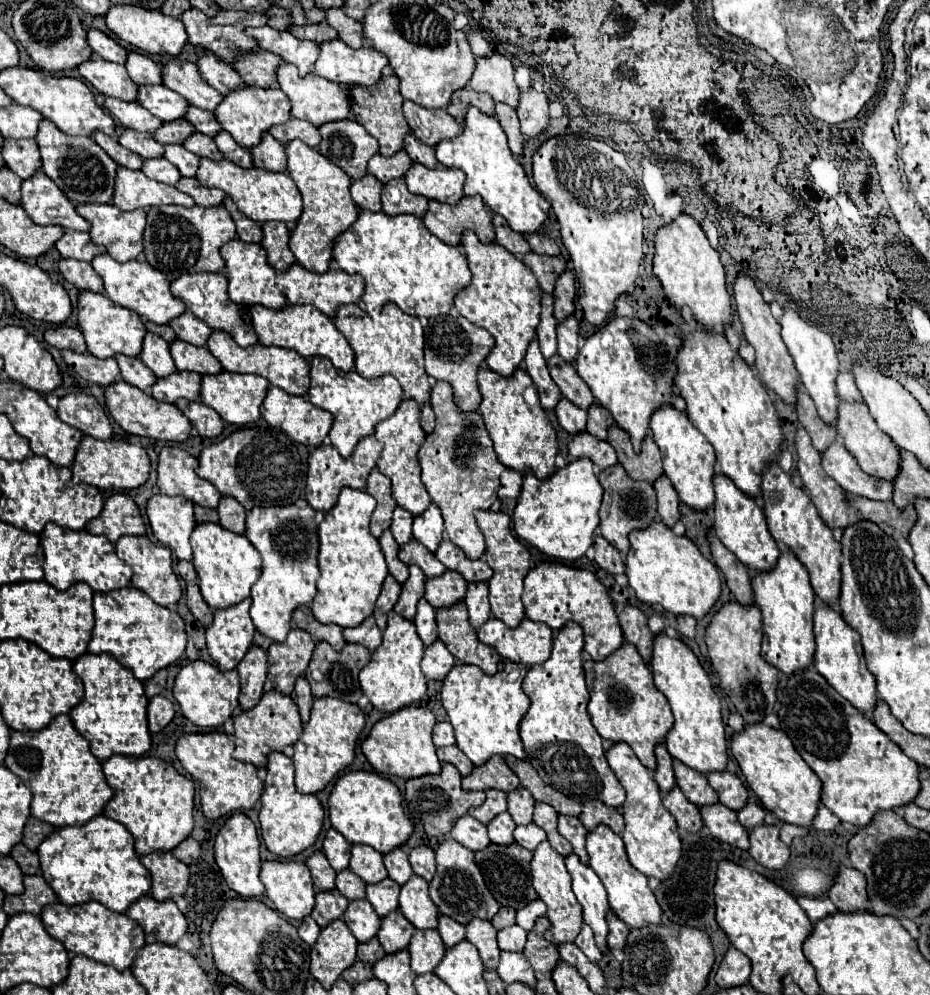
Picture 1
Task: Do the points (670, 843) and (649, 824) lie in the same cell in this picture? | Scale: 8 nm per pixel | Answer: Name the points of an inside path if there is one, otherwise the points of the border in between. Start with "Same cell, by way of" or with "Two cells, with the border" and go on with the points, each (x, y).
Same cell, by way of (654, 834)

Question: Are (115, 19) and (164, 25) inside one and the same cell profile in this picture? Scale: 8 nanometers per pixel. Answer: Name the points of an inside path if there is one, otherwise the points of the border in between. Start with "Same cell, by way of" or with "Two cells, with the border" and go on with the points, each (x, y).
Same cell, by way of (116, 22)

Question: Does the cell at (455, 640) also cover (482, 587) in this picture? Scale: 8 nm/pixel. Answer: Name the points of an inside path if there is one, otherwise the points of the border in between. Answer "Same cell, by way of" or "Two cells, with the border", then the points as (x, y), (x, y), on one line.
Two cells, with the border (464, 601), (468, 609), (470, 624), (472, 625), (472, 628), (474, 628), (474, 630), (477, 631)

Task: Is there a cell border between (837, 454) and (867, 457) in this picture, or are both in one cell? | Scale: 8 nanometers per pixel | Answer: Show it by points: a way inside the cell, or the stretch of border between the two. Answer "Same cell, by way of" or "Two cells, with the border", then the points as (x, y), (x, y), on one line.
Two cells, with the border (838, 440), (841, 440), (846, 450), (849, 450), (850, 454), (854, 455), (858, 466), (866, 474), (893, 483)

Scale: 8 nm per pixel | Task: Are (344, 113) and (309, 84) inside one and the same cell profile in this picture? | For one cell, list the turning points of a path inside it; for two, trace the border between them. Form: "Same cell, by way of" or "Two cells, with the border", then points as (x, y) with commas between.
Same cell, by way of (343, 107), (329, 99)

